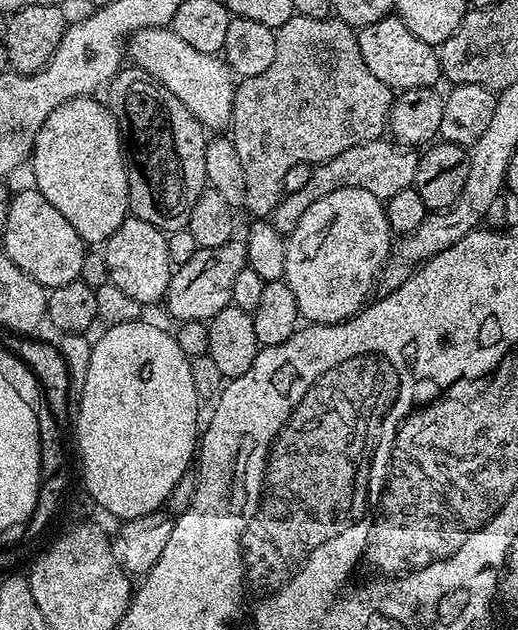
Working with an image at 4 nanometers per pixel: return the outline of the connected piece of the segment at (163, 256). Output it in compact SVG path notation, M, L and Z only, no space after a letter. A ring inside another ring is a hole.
M125 218L122 225L102 246L109 283L116 285L139 304L156 301L159 303L168 293L168 285L174 271L170 252L166 252L167 243L168 234L154 224L146 224L146 220L141 218Z

